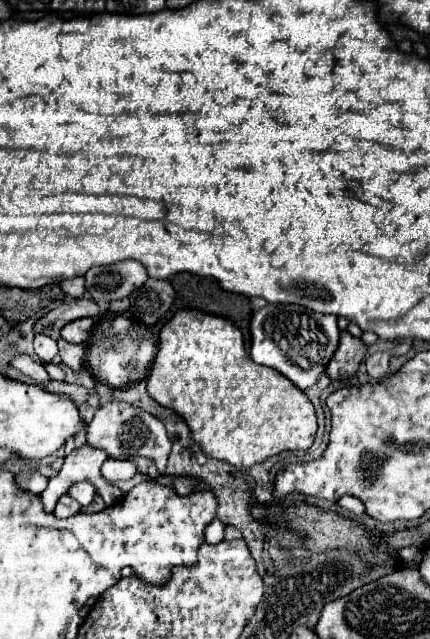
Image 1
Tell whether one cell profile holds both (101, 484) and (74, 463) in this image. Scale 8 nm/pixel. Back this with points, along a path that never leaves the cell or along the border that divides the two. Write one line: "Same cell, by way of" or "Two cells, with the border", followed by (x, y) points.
Same cell, by way of (89, 471)

